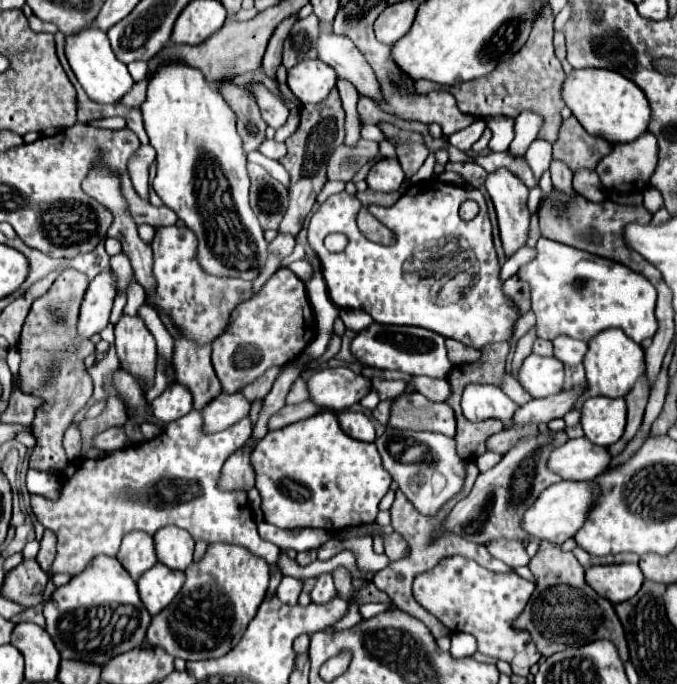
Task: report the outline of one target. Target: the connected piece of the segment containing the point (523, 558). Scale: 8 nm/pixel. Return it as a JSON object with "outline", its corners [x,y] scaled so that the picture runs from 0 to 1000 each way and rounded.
{"outline":[[[736,789],[733,795],[718,795],[724,813],[742,819],[753,830],[780,827],[783,813],[777,810],[777,798],[768,789]]]}

